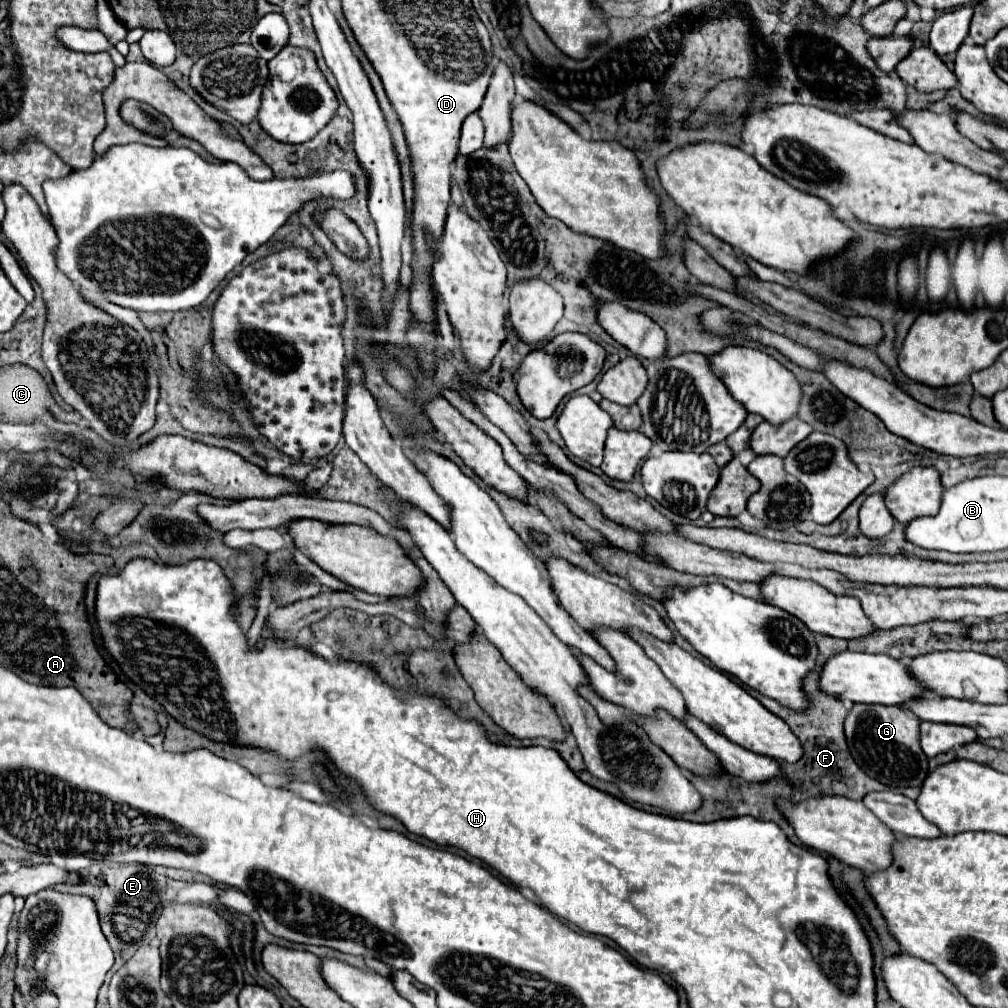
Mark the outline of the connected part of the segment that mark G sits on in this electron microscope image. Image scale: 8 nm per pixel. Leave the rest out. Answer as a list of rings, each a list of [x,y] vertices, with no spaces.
[[[856,703],[846,717],[846,741],[854,761],[872,779],[890,787],[920,787],[928,775],[928,757],[920,747],[920,721],[904,709]]]

